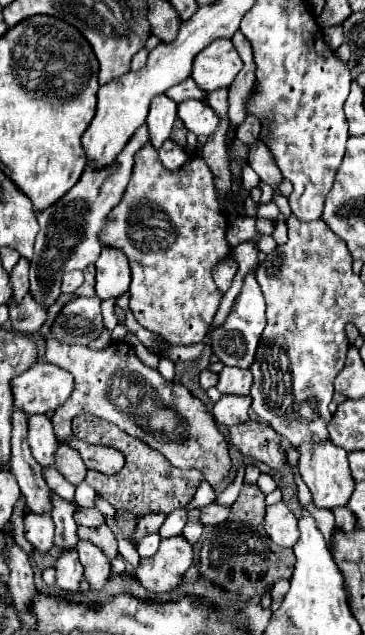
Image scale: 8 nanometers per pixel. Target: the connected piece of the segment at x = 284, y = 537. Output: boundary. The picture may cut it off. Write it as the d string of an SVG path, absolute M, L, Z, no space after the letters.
M277 502L273 506L267 506L265 530L267 530L269 538L283 548L293 548L295 542L299 540L297 516L287 508L285 502Z

